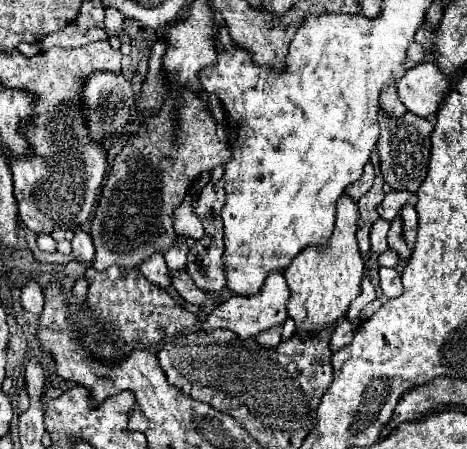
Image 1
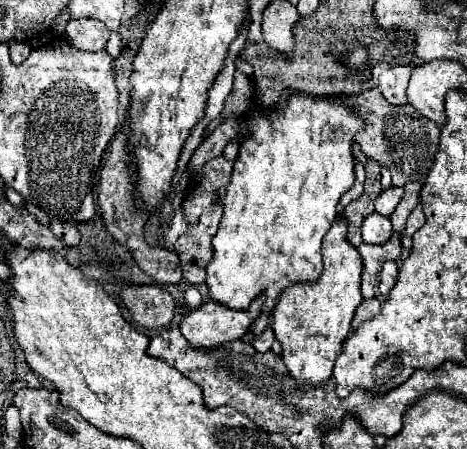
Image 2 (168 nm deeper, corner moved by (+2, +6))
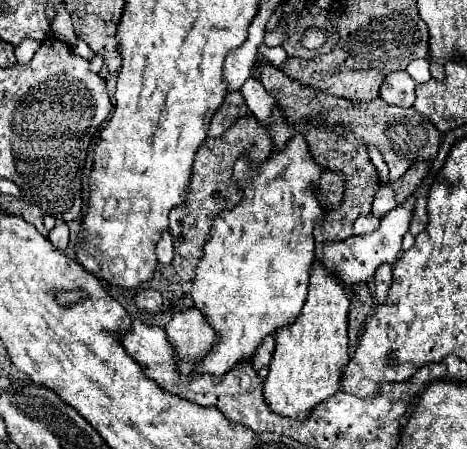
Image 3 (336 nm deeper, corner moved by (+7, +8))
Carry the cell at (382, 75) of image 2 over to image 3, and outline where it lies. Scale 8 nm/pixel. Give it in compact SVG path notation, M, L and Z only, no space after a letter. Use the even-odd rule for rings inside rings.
M393 72L381 86L381 98L387 104L413 106L415 104L415 80L407 72Z

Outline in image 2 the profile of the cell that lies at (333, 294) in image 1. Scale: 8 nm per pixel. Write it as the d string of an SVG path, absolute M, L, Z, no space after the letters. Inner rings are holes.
M338 214L334 226L330 228L330 232L326 234L324 242L322 242L322 254L324 254L324 270L318 276L318 280L314 282L298 282L296 286L288 286L274 310L272 310L272 328L276 338L282 342L282 358L284 364L290 372L290 376L298 382L312 382L312 384L324 384L330 376L332 376L332 366L336 356L342 350L342 342L346 340L348 332L350 332L350 320L354 316L354 310L360 306L362 292L360 292L360 282L362 282L362 258L358 254L358 250L348 242L346 238L346 230L348 230L348 222L346 218L342 218Z

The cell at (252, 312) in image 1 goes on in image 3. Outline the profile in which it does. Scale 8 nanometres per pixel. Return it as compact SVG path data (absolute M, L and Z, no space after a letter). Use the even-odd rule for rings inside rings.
M197 308L175 314L165 326L165 334L175 354L179 356L177 370L181 376L191 374L195 364L205 356L205 352L209 352L209 348L217 340L215 332L209 328L209 322Z

